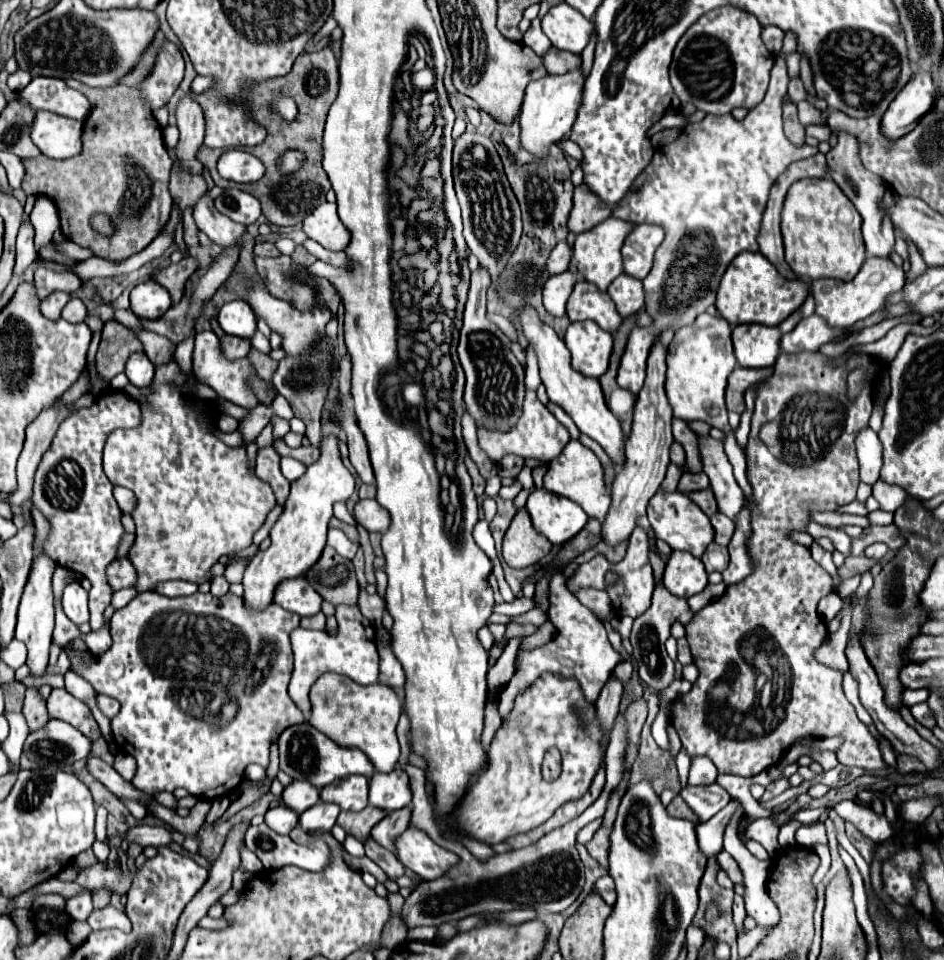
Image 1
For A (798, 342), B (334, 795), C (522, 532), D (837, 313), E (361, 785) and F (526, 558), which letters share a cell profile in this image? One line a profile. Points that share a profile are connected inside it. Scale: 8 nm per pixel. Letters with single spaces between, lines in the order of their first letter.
A
B E
C F
D

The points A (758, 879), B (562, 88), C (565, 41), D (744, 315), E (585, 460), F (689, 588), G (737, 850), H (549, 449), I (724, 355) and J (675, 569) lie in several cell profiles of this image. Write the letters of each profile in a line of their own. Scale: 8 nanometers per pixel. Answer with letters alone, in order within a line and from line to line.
A G
B
C
D
E
F J
H
I

